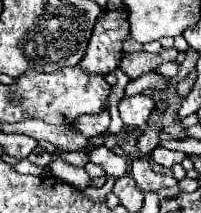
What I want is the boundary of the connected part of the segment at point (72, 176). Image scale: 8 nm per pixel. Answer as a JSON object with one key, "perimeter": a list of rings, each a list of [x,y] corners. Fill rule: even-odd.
{"perimeter":[[[40,141],[38,145],[52,155],[52,161],[48,163],[48,167],[52,169],[52,175],[54,175],[54,177],[58,177],[58,179],[62,179],[62,181],[78,187],[80,191],[84,191],[86,187],[90,187],[90,181],[92,181],[92,179],[90,179],[90,175],[88,175],[84,169],[78,169],[78,167],[74,167],[74,165],[64,163],[64,161],[58,157],[56,149],[52,149],[52,145],[50,145],[49,142]]]}

